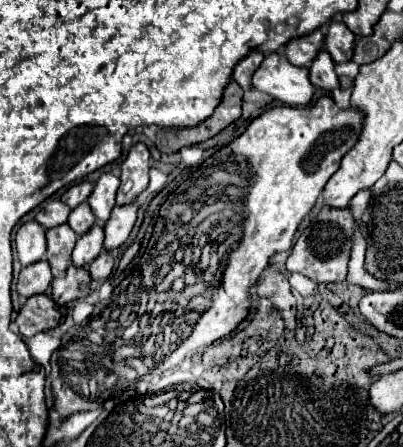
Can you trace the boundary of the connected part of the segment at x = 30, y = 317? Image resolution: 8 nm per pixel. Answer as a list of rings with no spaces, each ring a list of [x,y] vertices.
[[[38,294],[26,300],[26,304],[20,308],[16,324],[18,324],[18,332],[24,338],[30,338],[38,332],[56,328],[60,324],[60,308],[54,302],[54,298],[50,294]]]

